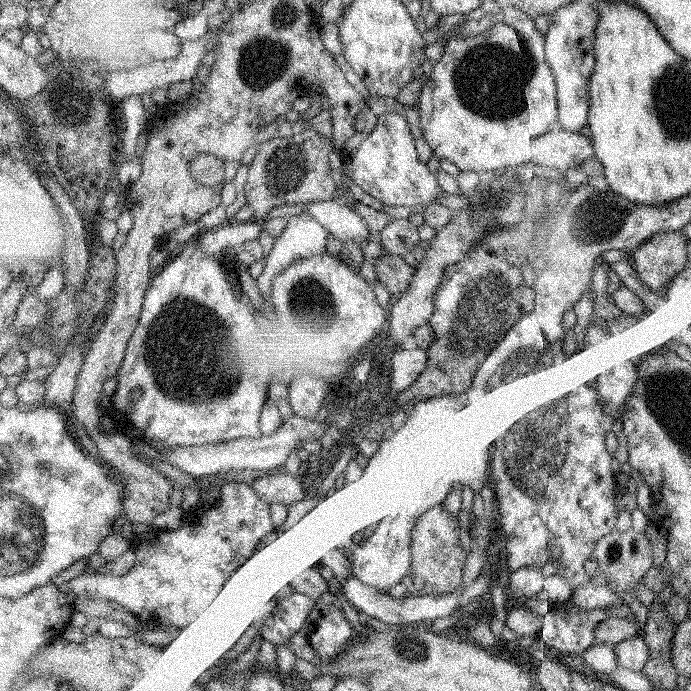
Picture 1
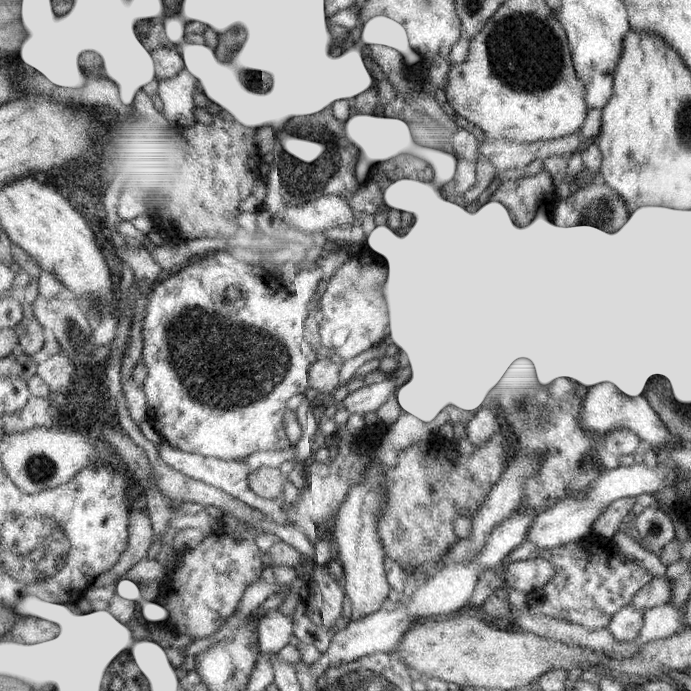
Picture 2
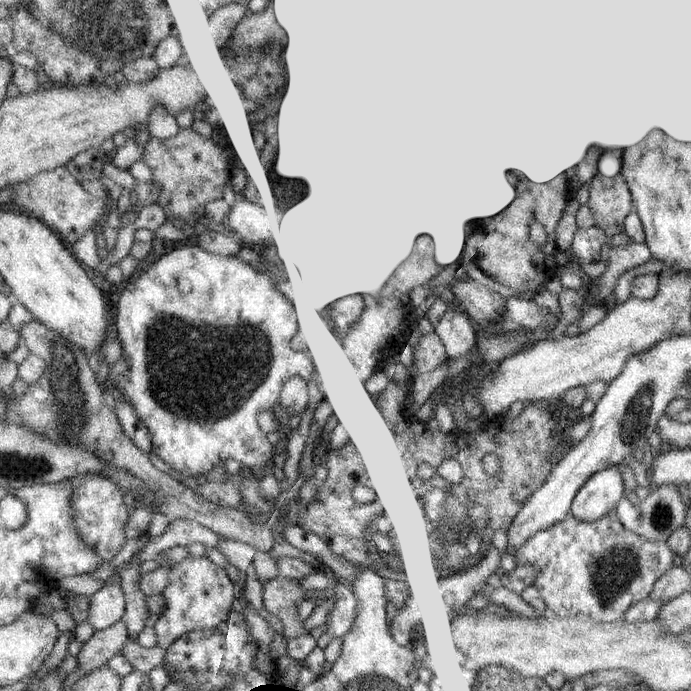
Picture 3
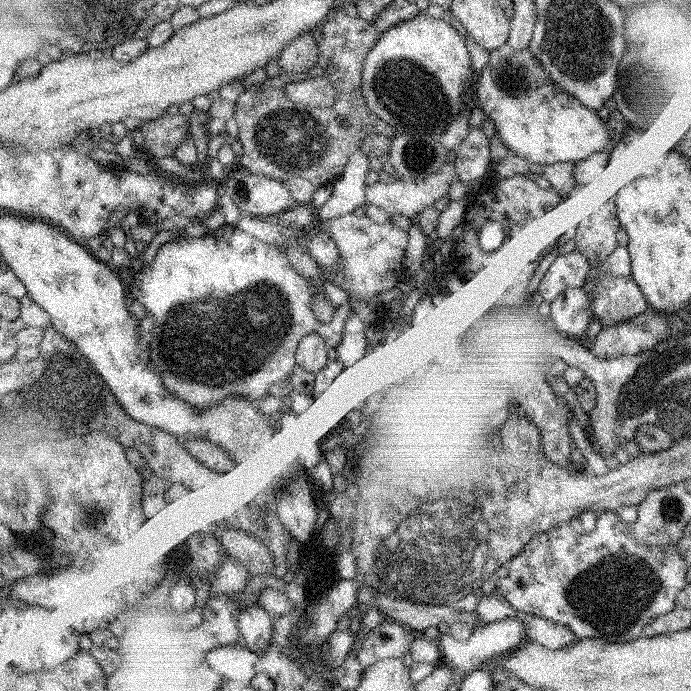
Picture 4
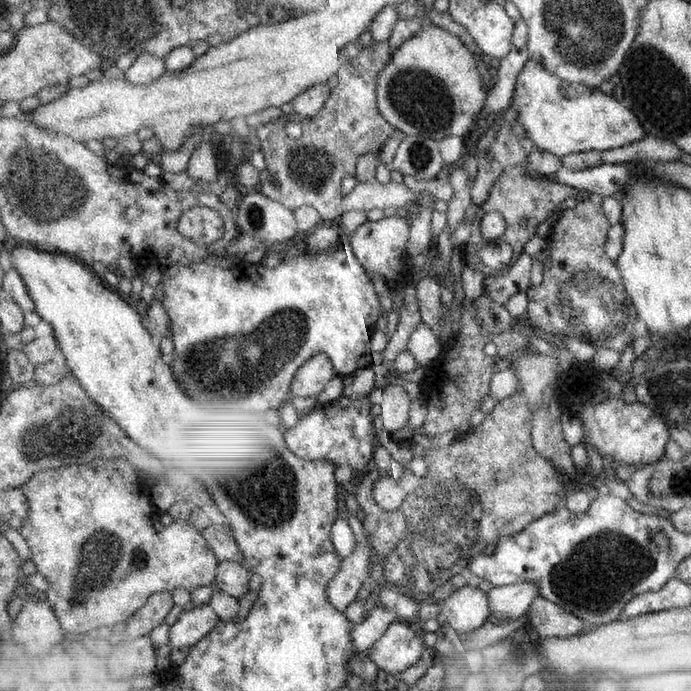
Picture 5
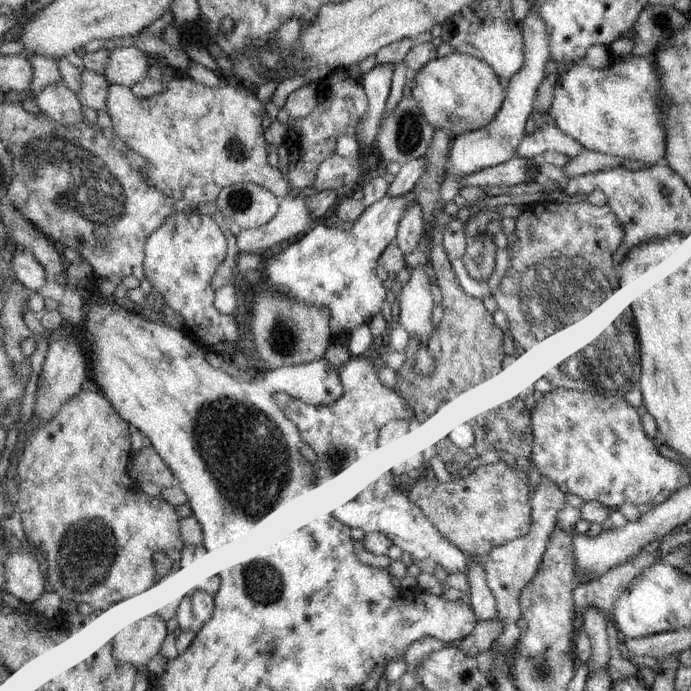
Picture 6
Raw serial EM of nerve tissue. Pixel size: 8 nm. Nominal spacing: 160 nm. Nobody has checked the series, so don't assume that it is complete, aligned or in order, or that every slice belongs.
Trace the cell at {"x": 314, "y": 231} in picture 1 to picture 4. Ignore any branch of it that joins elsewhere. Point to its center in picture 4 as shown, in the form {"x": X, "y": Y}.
{"x": 230, "y": 307}

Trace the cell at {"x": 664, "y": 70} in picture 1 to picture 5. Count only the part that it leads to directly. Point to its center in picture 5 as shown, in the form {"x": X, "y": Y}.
{"x": 672, "y": 239}

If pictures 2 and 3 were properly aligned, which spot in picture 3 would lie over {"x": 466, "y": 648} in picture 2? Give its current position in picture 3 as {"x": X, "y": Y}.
{"x": 484, "y": 631}

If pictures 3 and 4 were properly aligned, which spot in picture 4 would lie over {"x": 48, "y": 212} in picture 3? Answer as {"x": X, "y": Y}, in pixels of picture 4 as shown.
{"x": 58, "y": 197}

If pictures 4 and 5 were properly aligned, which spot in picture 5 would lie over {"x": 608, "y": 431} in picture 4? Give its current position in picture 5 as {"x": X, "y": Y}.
{"x": 608, "y": 416}

